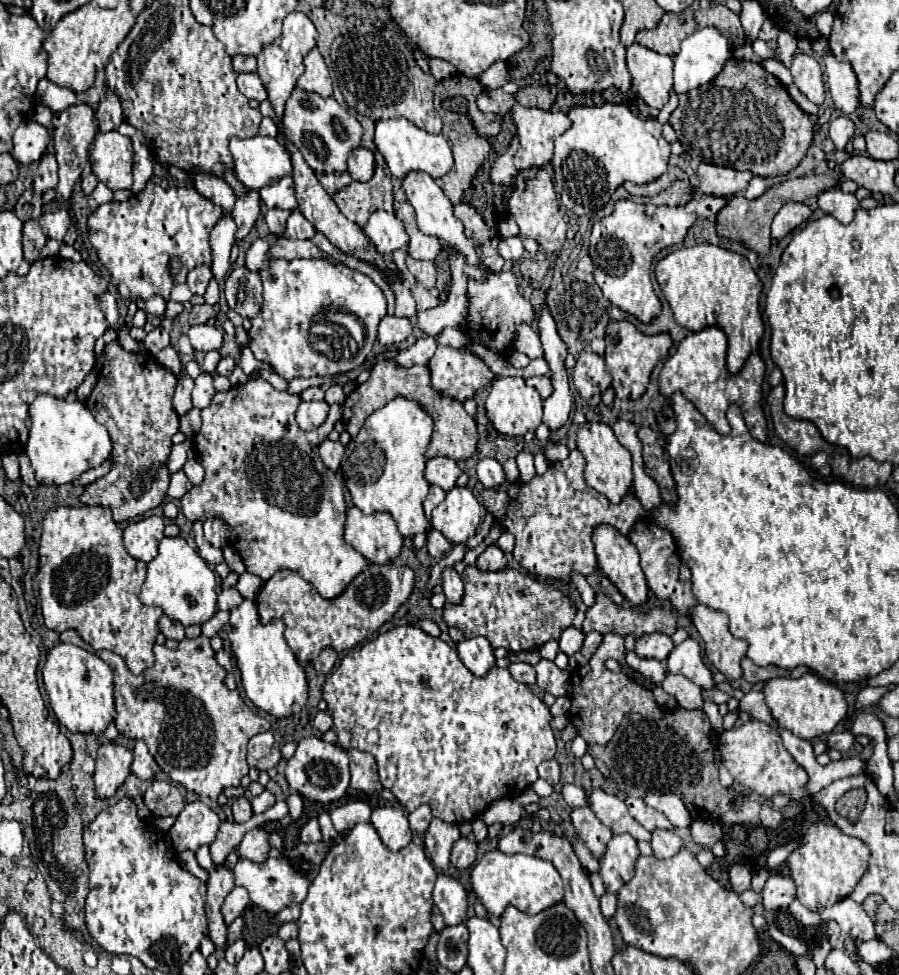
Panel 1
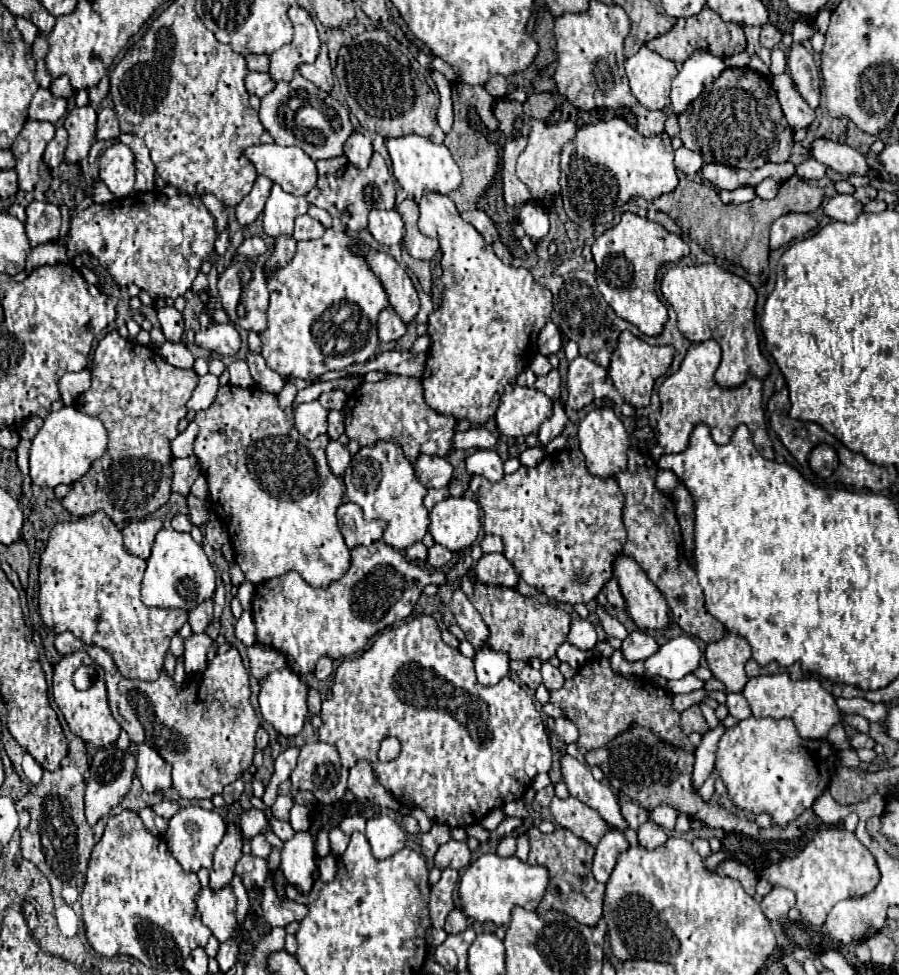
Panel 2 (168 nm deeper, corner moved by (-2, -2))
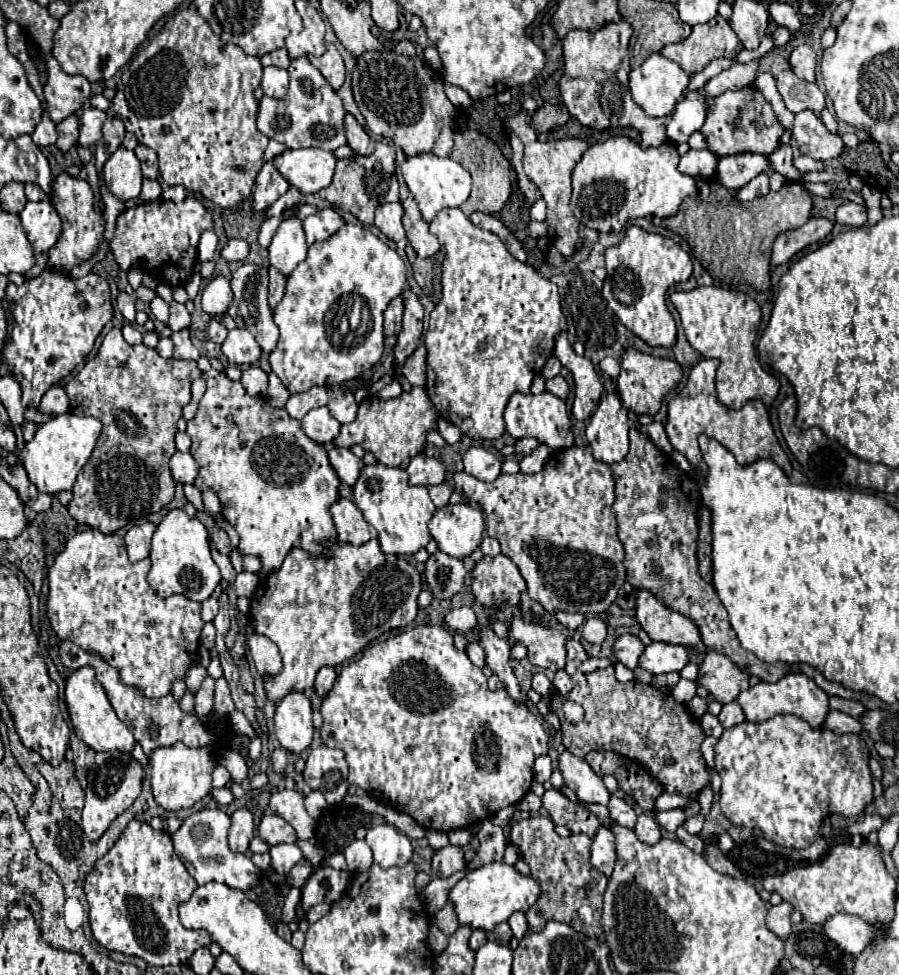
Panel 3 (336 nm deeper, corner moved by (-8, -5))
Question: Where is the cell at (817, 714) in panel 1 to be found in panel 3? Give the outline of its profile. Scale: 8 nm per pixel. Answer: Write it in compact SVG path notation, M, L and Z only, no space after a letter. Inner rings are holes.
M789 673L775 683L761 681L761 683L749 687L747 691L743 691L737 697L737 701L743 707L747 721L751 721L751 723L761 723L761 721L773 719L775 715L791 713L791 715L805 719L813 729L819 729L819 727L823 727L825 717L829 713L829 695L823 689L819 689L813 679L807 679L803 673Z

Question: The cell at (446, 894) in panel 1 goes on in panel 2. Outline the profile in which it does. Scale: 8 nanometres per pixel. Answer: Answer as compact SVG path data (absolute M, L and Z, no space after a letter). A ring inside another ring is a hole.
M455 908L449 918L447 918L447 924L445 924L445 932L447 934L459 934L467 928L467 916L463 914L463 910Z

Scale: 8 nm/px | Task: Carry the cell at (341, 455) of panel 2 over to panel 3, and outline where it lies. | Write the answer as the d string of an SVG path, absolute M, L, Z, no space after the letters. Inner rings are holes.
M335 447L335 449L329 451L329 463L337 471L339 479L343 483L347 483L347 485L353 485L357 481L359 469L363 465L361 459L351 453L351 449L339 449L339 447Z

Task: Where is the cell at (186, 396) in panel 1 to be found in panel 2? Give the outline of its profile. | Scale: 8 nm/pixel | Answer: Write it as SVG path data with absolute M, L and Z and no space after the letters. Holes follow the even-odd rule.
M169 340L161 346L161 356L177 368L193 368L195 360L183 342L169 342Z

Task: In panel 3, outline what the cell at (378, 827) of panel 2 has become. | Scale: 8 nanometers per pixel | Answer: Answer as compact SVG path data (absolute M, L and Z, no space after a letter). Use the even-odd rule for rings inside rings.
M389 823L371 827L367 831L365 841L373 851L373 861L383 869L403 867L413 853L411 841L397 827Z

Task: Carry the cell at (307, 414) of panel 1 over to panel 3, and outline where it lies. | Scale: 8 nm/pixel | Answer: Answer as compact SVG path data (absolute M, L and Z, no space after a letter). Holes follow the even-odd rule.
M317 407L311 409L303 419L301 419L303 431L309 439L317 441L317 443L327 443L333 441L339 433L341 423L329 413L327 407Z

